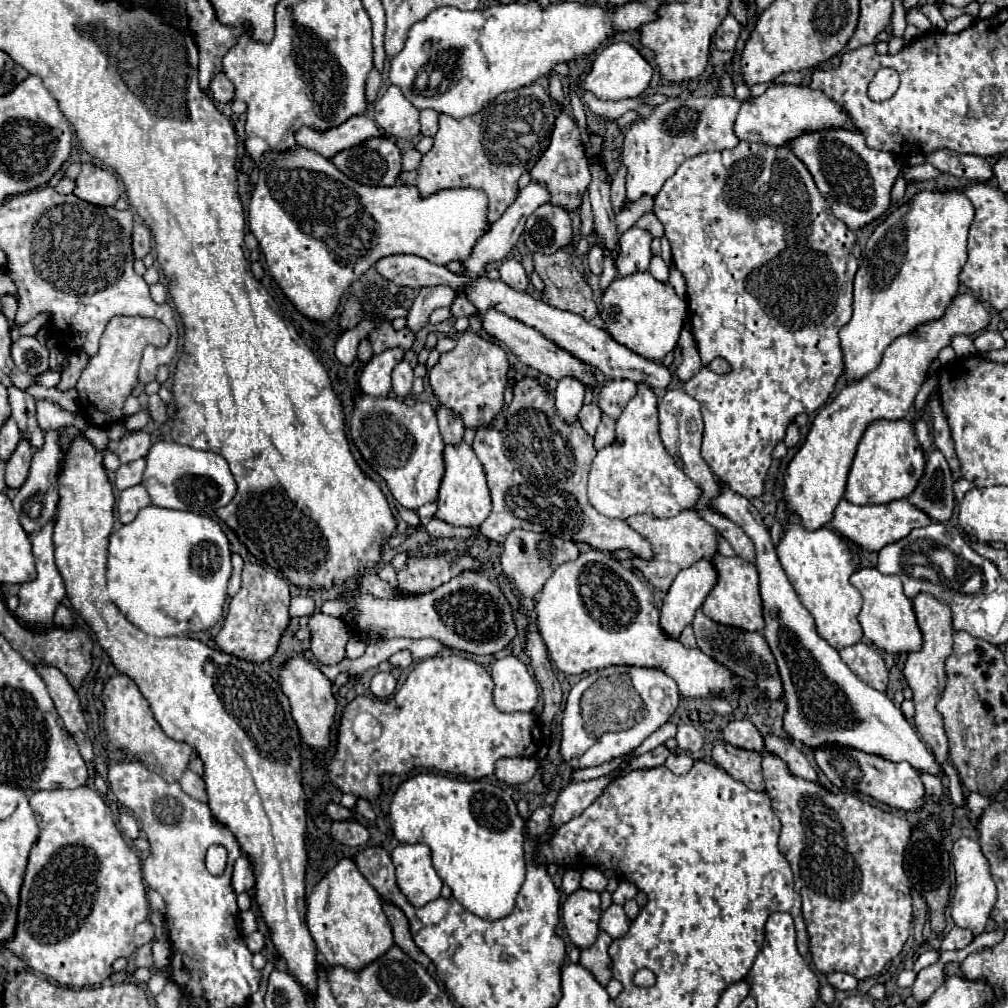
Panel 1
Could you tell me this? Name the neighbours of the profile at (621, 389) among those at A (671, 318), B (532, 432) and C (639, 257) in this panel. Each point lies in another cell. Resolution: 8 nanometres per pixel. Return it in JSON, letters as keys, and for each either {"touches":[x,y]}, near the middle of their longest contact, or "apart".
{"A":"apart","B":"apart","C":"apart"}

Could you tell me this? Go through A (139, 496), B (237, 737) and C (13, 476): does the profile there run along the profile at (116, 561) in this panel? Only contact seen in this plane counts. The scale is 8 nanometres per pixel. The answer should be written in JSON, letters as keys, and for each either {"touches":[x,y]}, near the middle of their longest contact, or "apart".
{"A":{"touches":[136,516]},"B":{"touches":[122,611]},"C":"apart"}

